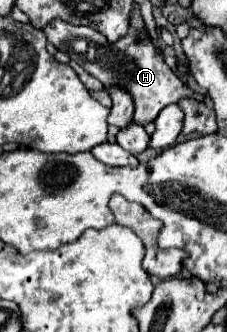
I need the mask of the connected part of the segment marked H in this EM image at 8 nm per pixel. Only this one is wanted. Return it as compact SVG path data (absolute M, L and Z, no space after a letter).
M60 18L52 20L46 28L42 28L48 42L54 44L60 52L68 54L74 62L78 62L82 68L86 68L94 78L98 78L106 88L110 86L122 86L126 88L134 98L134 120L138 124L154 122L160 110L168 104L176 104L180 98L192 96L198 101L203 101L204 96L194 92L190 86L186 86L164 62L164 56L156 52L152 40L146 34L136 34L132 28L128 30L126 38L118 40L116 44L110 44L102 34L98 34L94 28L86 26L74 26Z

